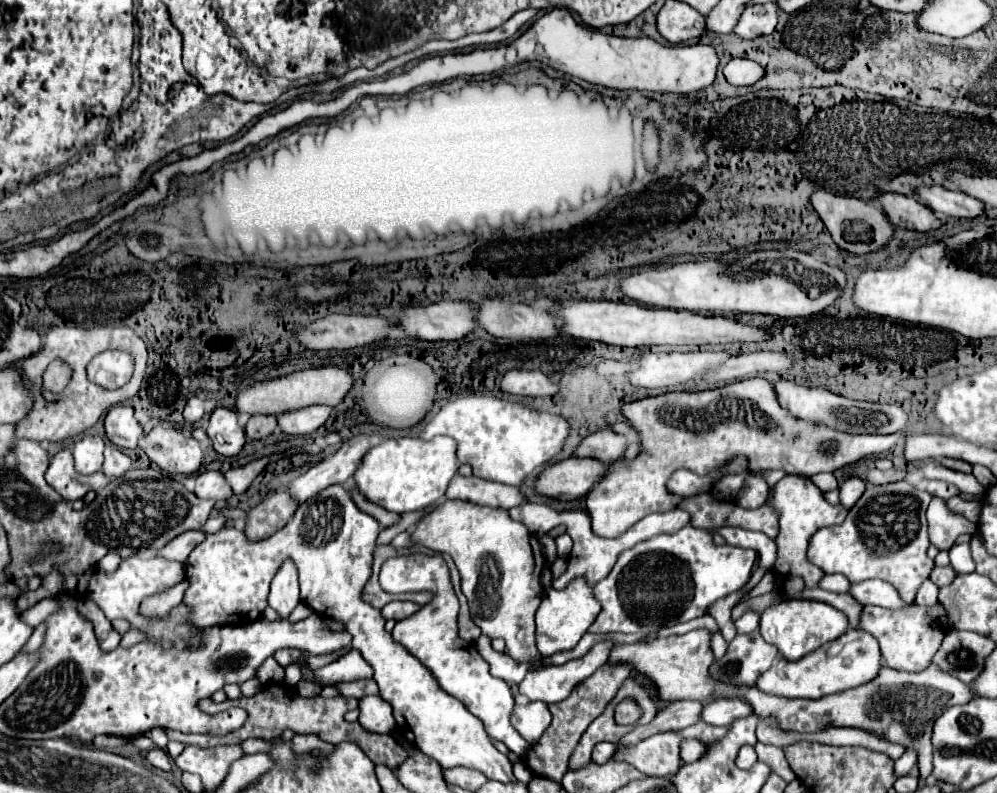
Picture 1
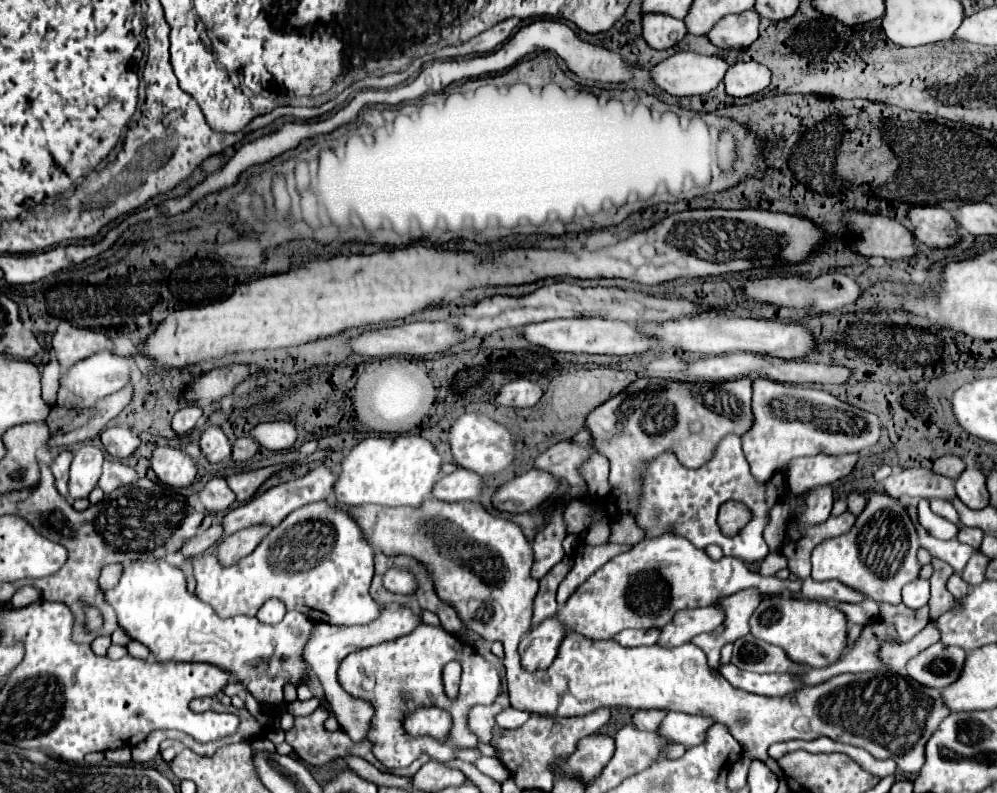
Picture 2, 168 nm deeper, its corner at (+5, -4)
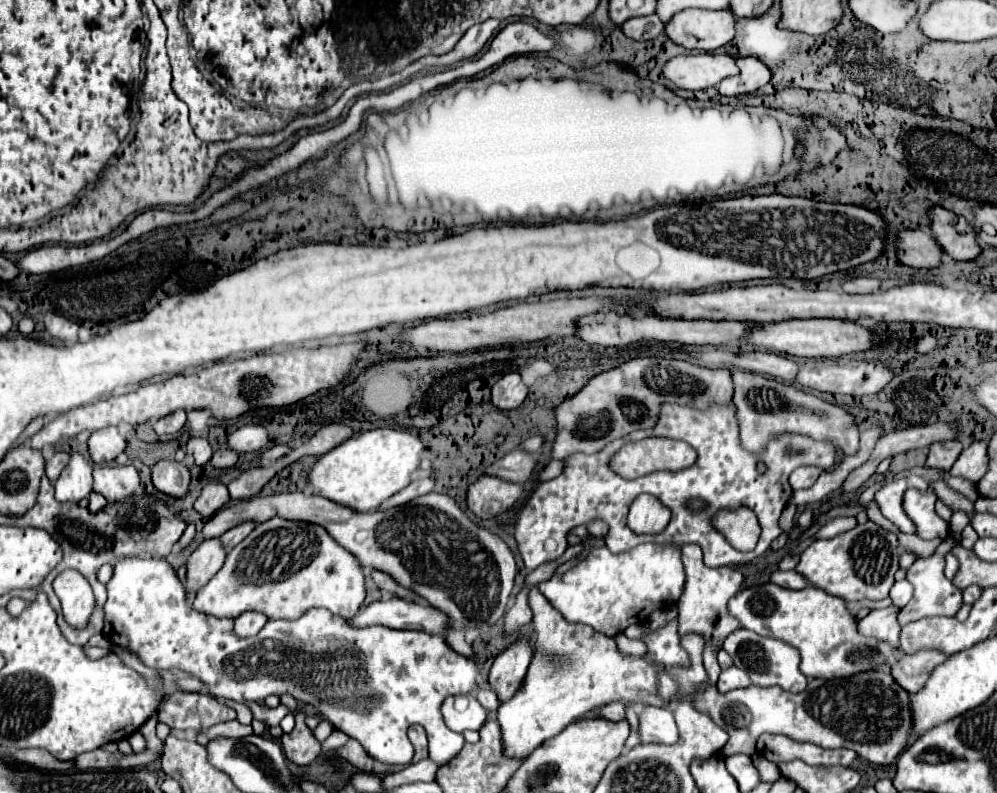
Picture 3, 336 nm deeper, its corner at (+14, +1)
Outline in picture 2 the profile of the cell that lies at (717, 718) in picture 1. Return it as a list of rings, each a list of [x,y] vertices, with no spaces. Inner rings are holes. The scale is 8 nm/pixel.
[[[668,712],[658,732],[664,738],[680,742],[686,748],[692,748],[692,746],[704,742],[706,728],[710,728],[710,724],[714,724],[714,720],[710,720],[708,716],[690,716],[690,714],[682,714],[682,712]]]

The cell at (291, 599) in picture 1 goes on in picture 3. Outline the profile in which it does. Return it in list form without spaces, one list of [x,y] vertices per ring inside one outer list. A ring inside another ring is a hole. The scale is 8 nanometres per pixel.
[[[247,611],[245,615],[239,615],[233,621],[233,633],[237,637],[253,637],[263,629],[265,623],[267,623],[265,615],[259,615],[255,611]]]

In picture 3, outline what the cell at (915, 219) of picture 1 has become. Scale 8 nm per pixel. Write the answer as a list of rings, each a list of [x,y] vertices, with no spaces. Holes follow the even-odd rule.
[[[935,207],[931,211],[931,219],[935,239],[947,255],[957,261],[973,261],[981,255],[977,233],[965,217],[955,215],[953,211],[947,211],[943,207]]]

